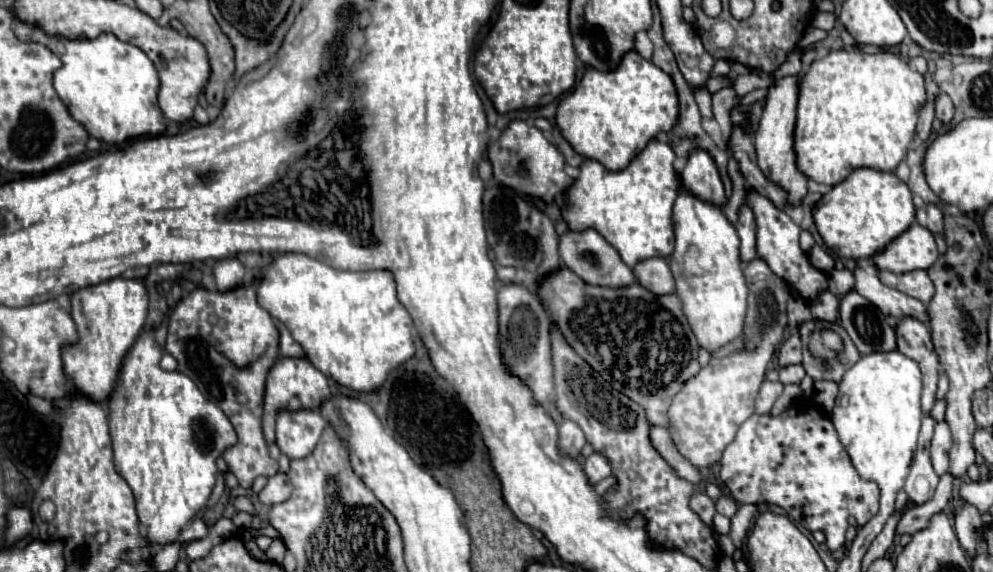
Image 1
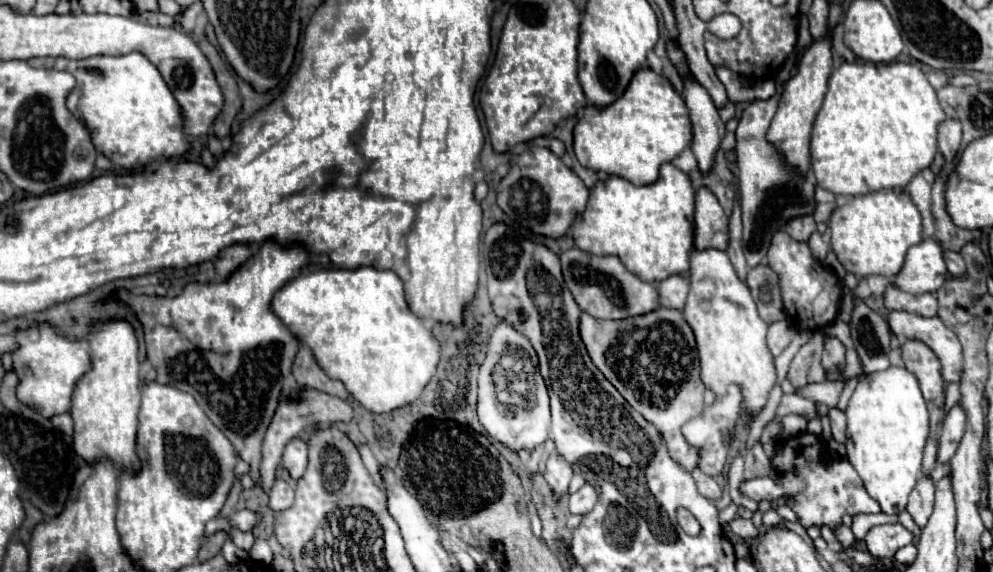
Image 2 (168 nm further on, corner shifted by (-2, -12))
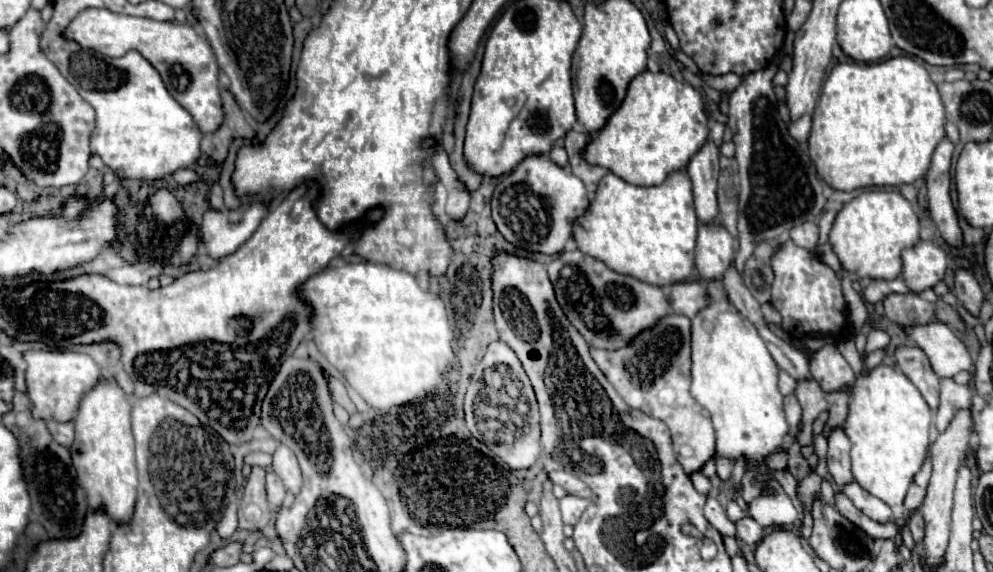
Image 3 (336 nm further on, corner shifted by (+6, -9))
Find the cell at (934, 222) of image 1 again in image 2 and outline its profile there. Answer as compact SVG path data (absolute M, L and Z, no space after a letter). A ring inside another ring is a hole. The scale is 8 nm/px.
M944 250L944 258L946 258L948 272L950 272L954 278L964 278L964 276L966 276L966 264L964 264L964 260L962 260L962 256L960 256L958 252Z

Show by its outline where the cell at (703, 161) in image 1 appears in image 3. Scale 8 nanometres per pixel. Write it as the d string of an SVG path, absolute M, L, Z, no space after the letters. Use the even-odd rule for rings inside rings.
M722 223L698 227L694 261L702 279L722 279L724 267L734 259L734 241Z

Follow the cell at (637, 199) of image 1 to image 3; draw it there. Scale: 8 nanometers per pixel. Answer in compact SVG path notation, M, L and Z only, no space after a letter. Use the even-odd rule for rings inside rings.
M672 171L662 185L654 187L638 187L614 173L606 173L588 211L572 227L580 251L604 261L618 273L658 287L684 281L692 273L696 231L692 185L684 171Z

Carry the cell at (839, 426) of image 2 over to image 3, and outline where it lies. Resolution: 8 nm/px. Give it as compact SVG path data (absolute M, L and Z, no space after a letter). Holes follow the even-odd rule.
M842 427L832 429L828 437L826 461L828 461L828 473L832 475L838 487L844 487L844 483L850 483L854 479L850 471L850 441L842 431Z

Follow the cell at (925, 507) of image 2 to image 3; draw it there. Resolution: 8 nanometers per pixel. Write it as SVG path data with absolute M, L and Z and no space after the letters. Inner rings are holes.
M914 511L914 513L908 517L908 527L910 527L910 531L912 531L914 541L920 545L920 543L922 543L922 535L924 535L924 521L922 521L920 511Z

